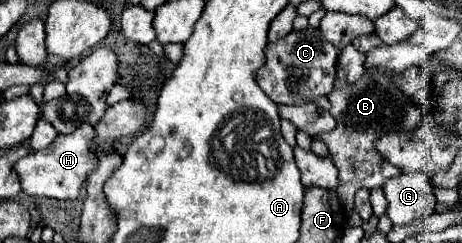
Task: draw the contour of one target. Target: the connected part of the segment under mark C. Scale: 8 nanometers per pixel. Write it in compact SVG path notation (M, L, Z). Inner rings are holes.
M318 29L292 31L278 43L266 45L266 63L258 69L258 85L262 91L278 105L290 103L310 103L318 97L328 97L336 81L338 49L328 43Z

